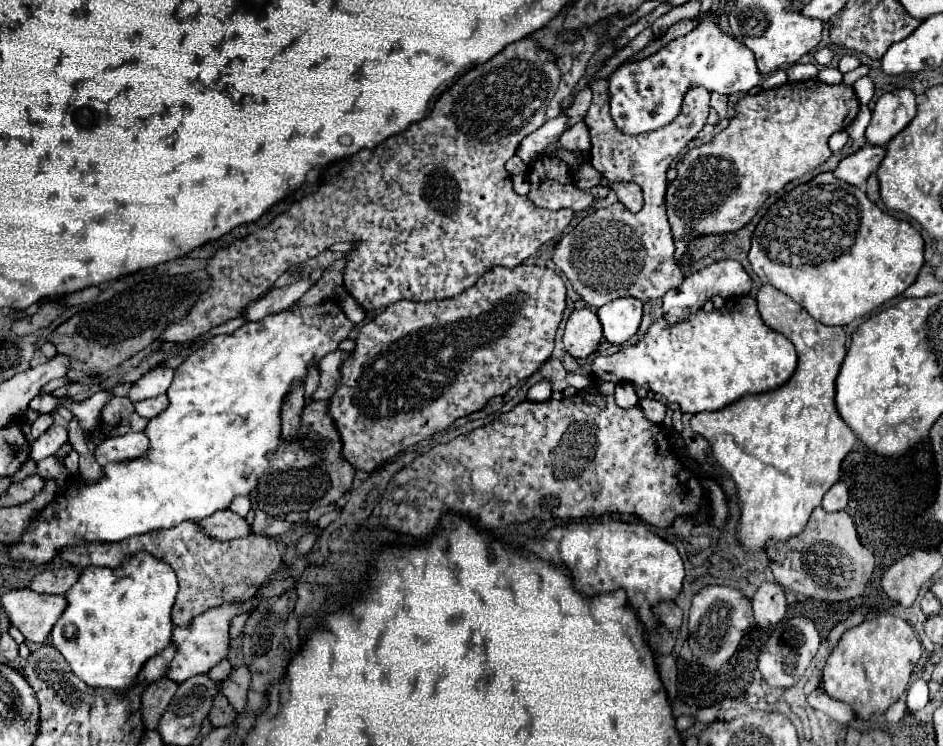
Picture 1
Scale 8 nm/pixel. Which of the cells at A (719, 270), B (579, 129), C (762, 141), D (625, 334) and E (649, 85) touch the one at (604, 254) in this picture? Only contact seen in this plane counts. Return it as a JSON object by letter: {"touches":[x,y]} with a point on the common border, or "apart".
{"A":{"touches":[674,287]},"B":{"touches":[589,134]},"C":{"touches":[666,213]},"D":{"touches":[621,297]},"E":{"touches":[654,129]}}

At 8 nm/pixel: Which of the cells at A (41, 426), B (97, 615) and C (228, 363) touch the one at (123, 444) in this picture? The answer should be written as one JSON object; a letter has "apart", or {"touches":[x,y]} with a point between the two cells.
{"A":"apart","B":"apart","C":{"touches":[136,457]}}

